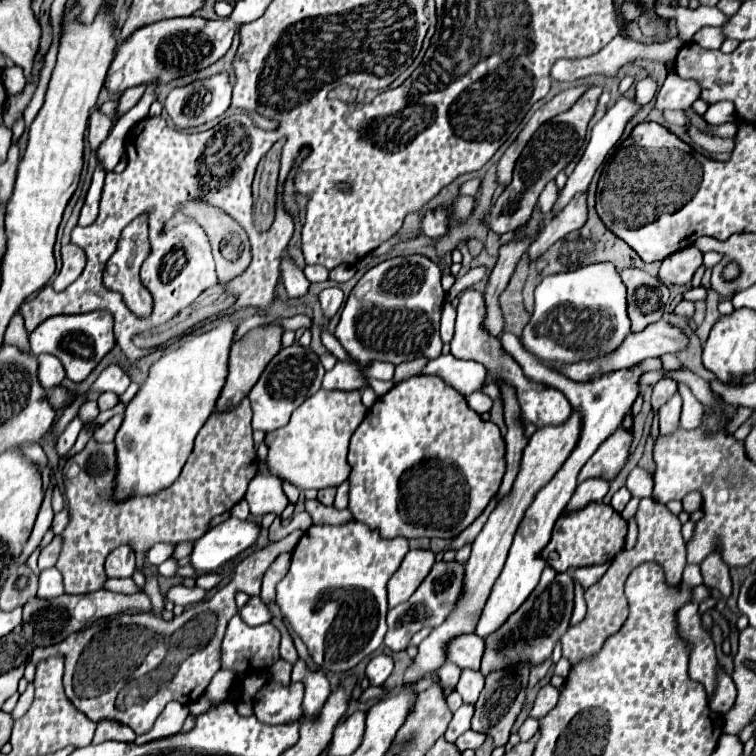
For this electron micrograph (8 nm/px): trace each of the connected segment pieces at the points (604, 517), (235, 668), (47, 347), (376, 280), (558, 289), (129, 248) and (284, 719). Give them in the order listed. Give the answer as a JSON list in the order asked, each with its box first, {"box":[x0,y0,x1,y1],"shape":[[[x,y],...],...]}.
[{"box":[542,502,626,572],"shape":[[[592,502],[584,510],[562,514],[554,526],[552,540],[548,544],[548,550],[542,550],[542,558],[548,560],[548,564],[558,572],[568,572],[582,566],[592,564],[604,564],[612,562],[616,554],[624,550],[626,544],[626,520],[608,504],[604,502]]]},{"box":[220,616,280,682],"shape":[[[234,616],[228,624],[222,648],[220,648],[220,668],[236,674],[236,682],[240,682],[242,674],[248,670],[240,670],[240,660],[254,660],[254,664],[270,668],[280,660],[280,632],[274,624],[248,626]]]},{"box":[30,310,116,382],"shape":[[[96,310],[96,312],[88,312],[88,314],[52,316],[52,318],[46,318],[44,322],[40,322],[40,326],[36,326],[36,330],[32,330],[30,348],[32,348],[34,356],[38,356],[42,352],[54,354],[64,364],[66,376],[74,382],[82,382],[92,372],[92,368],[104,358],[104,354],[114,348],[116,342],[114,342],[112,326],[114,326],[114,320],[108,310]]]},{"box":[334,254,446,364],"shape":[[[422,254],[380,260],[352,288],[334,332],[336,338],[362,364],[372,360],[400,364],[420,356],[438,358],[442,352],[440,316],[446,300],[440,278],[438,264]]]},{"box":[520,262,630,364],"shape":[[[612,262],[590,264],[574,272],[548,276],[538,284],[534,296],[536,296],[536,306],[528,324],[522,330],[520,342],[524,350],[528,350],[532,356],[536,356],[542,362],[560,362],[560,364],[582,362],[584,358],[600,358],[600,354],[612,354],[612,350],[616,350],[616,346],[620,346],[620,342],[624,342],[624,338],[630,332],[624,282],[616,266],[612,266]]]},{"box":[104,216,152,318],"shape":[[[138,216],[136,220],[132,220],[132,224],[128,224],[122,230],[120,240],[118,240],[118,248],[112,254],[112,258],[108,260],[106,270],[104,270],[104,286],[108,290],[120,292],[122,298],[124,298],[124,304],[136,316],[140,316],[140,318],[152,314],[152,294],[144,288],[144,284],[140,282],[140,274],[138,274],[144,258],[148,256],[148,252],[150,252],[150,244],[148,244],[148,222],[146,222],[146,216]]]},{"box":[254,682,304,724],"shape":[[[268,682],[254,698],[254,714],[264,724],[288,724],[300,720],[302,696],[304,684],[300,682],[292,682],[290,686]]]}]

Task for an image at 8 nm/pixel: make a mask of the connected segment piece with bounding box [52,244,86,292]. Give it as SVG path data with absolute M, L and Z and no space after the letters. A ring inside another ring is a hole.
M76 244L62 246L62 270L54 278L54 284L52 284L54 290L62 292L64 288L68 288L82 274L84 266L86 266L86 256L80 246Z

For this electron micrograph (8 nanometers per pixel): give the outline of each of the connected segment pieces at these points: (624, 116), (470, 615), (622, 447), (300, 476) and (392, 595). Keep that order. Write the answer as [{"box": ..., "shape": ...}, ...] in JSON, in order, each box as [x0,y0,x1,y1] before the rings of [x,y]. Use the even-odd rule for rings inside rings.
[{"box":[552,98,638,216],"shape":[[[620,98],[608,112],[606,112],[606,116],[592,128],[592,136],[590,136],[590,142],[588,142],[588,146],[586,146],[586,150],[584,150],[584,154],[582,154],[582,158],[580,158],[580,162],[576,164],[576,168],[574,168],[574,172],[568,176],[568,182],[566,182],[566,186],[560,190],[560,194],[558,194],[558,200],[556,200],[556,204],[554,204],[554,208],[552,208],[552,216],[554,214],[558,214],[560,210],[564,210],[564,206],[576,196],[576,194],[584,194],[586,190],[588,190],[588,186],[590,186],[590,182],[592,182],[592,176],[594,176],[594,172],[598,170],[598,166],[604,162],[604,158],[616,148],[616,144],[618,144],[618,140],[620,140],[620,136],[622,136],[622,130],[624,130],[624,126],[626,126],[626,122],[636,114],[636,110],[638,110],[638,104],[634,102],[634,100],[626,100],[626,98]]]},{"box":[404,412,580,682],"shape":[[[574,412],[570,416],[570,420],[564,422],[562,426],[540,428],[528,440],[528,446],[524,448],[524,454],[522,454],[522,460],[520,460],[520,472],[518,472],[516,482],[512,486],[512,494],[508,494],[508,498],[502,498],[496,504],[488,522],[484,524],[482,532],[476,536],[476,540],[472,544],[472,554],[470,554],[468,564],[466,564],[462,600],[458,602],[454,612],[438,628],[434,628],[428,638],[424,638],[420,642],[418,656],[414,658],[412,666],[406,670],[406,676],[404,676],[406,682],[416,682],[420,674],[438,670],[444,664],[444,646],[446,646],[446,642],[452,640],[458,634],[474,632],[478,616],[484,608],[484,602],[488,600],[488,594],[492,590],[492,582],[496,582],[496,578],[500,576],[500,570],[504,568],[504,558],[508,556],[508,550],[512,546],[512,534],[516,534],[516,526],[520,524],[520,518],[524,516],[524,510],[528,510],[528,506],[532,504],[532,498],[536,498],[538,490],[542,486],[546,486],[548,480],[562,468],[562,464],[566,462],[566,458],[574,450],[574,446],[578,442],[578,436],[580,436],[580,418]]]},{"box":[578,426,634,482],"shape":[[[622,426],[616,428],[616,432],[612,432],[594,452],[594,456],[584,464],[578,474],[578,482],[584,482],[588,478],[604,478],[606,482],[612,482],[630,458],[632,440],[634,430],[626,430]]]},{"box":[266,390,368,490],"shape":[[[318,390],[292,412],[292,418],[286,426],[266,434],[266,462],[272,474],[290,480],[302,490],[340,486],[350,476],[350,466],[346,460],[348,440],[364,420],[366,412],[368,408],[362,404],[360,390],[352,390],[352,394],[344,394],[344,390]]]},{"box":[388,550,436,608],"shape":[[[410,550],[402,566],[388,582],[388,606],[394,608],[408,600],[422,584],[422,580],[428,576],[434,562],[436,556],[432,550]]]}]

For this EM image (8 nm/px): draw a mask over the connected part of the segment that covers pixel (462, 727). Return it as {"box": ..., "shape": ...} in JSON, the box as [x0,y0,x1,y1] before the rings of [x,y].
{"box":[444,704,474,742],"shape":[[[462,704],[456,712],[454,712],[454,718],[444,734],[444,738],[448,742],[454,742],[460,734],[464,734],[466,730],[470,730],[470,722],[472,722],[472,716],[474,716],[474,704]]]}

